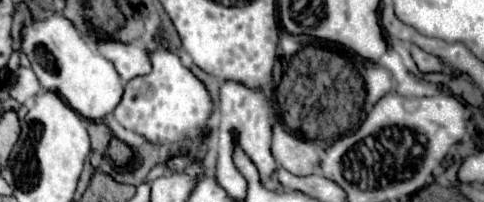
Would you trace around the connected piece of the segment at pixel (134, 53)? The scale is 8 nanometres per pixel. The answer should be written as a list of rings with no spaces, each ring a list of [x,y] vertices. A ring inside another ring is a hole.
[[[108,37],[108,39],[98,39],[96,47],[106,59],[114,63],[122,81],[130,81],[138,75],[150,73],[148,51],[136,43],[122,43]]]

